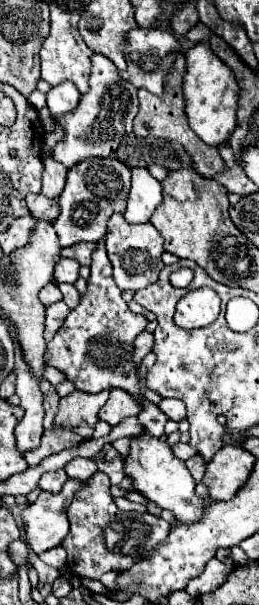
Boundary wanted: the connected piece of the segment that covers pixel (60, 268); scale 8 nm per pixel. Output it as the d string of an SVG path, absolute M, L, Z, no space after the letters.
M61 258L55 266L55 280L73 284L79 278L79 268L81 268L79 262L75 262L71 258Z

